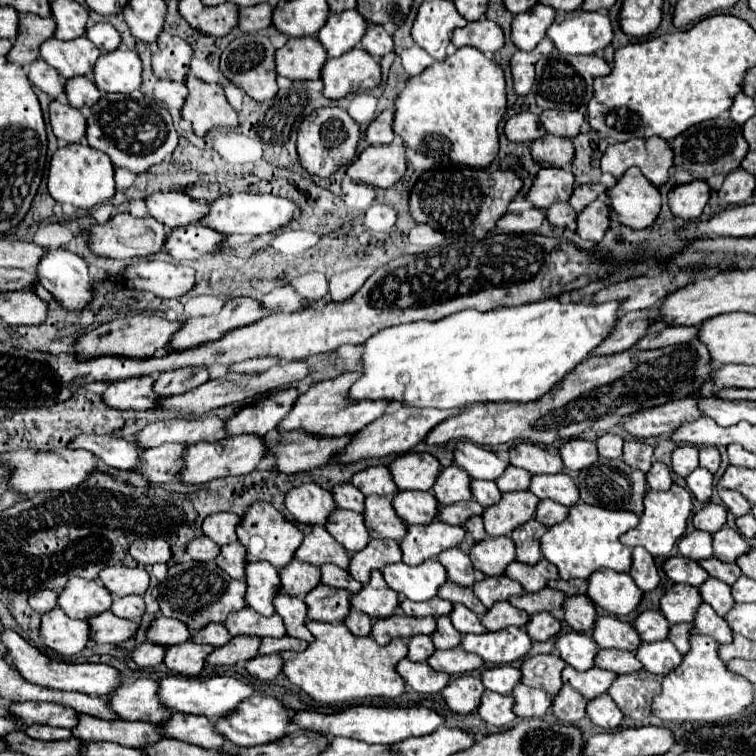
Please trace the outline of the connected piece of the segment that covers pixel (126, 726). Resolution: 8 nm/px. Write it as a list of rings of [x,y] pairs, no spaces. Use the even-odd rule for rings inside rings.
[[[78,714],[78,724],[72,728],[72,734],[80,740],[104,740],[104,742],[114,742],[120,746],[130,746],[130,748],[142,748],[148,742],[158,742],[162,736],[158,736],[156,726],[150,722],[128,722],[128,720],[104,720],[104,718],[92,718],[88,714]]]

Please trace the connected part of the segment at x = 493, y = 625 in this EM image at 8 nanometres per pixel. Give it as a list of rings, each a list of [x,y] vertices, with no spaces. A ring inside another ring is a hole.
[[[498,602],[494,608],[490,608],[482,616],[482,624],[490,632],[498,632],[508,626],[524,628],[528,624],[528,620],[530,620],[530,614],[524,614],[524,610],[518,610],[518,608],[510,606],[508,602]]]

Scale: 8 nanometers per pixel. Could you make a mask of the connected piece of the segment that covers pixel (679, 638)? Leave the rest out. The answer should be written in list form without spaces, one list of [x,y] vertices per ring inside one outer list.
[[[674,624],[670,628],[670,642],[678,648],[680,654],[686,654],[690,650],[690,630],[694,626],[692,624]]]

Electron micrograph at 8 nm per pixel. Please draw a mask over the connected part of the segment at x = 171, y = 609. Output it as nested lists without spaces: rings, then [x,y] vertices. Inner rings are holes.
[[[182,562],[168,570],[168,578],[160,588],[158,604],[164,616],[182,620],[190,630],[200,630],[210,622],[224,622],[230,612],[246,608],[244,602],[244,582],[234,580],[224,570],[216,566],[216,562]]]

